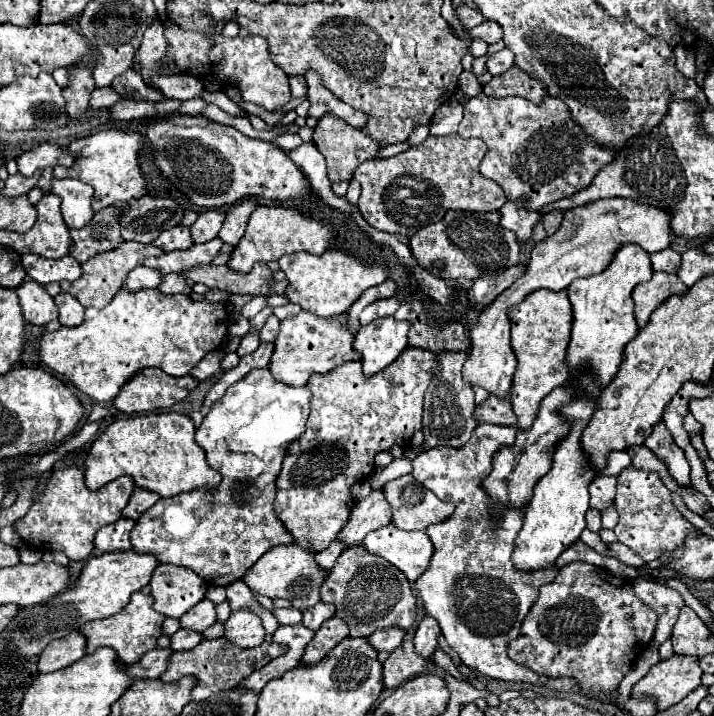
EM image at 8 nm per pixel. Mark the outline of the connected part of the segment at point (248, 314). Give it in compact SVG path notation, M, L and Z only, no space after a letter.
M255 296L255 298L251 298L245 306L243 306L243 310L241 310L241 314L247 318L247 320L251 320L257 312L261 312L263 308L267 306L267 302L265 302L265 296Z

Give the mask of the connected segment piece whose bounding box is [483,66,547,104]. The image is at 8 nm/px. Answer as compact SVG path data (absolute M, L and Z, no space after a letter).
M513 66L509 72L501 76L495 76L489 84L483 86L483 92L496 98L518 96L531 100L533 104L541 104L543 98L547 96L545 84L541 84L541 80L531 78L517 66Z

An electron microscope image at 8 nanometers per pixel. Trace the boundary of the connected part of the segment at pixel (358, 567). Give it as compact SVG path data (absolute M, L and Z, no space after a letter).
M353 546L341 552L335 568L321 584L321 602L335 604L337 618L345 620L351 638L369 638L381 628L411 630L415 624L415 596L409 580L379 556L369 554L363 546Z

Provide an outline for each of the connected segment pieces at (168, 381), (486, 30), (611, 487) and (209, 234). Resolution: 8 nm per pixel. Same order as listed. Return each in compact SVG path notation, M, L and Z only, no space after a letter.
M143 368L129 378L115 396L113 406L125 414L153 412L155 408L169 408L181 402L199 380L193 376L167 376L159 368Z
M487 20L487 22L473 28L473 38L479 38L487 44L497 44L501 40L501 36L503 36L503 32L501 32L501 26L497 22Z
M597 476L591 486L589 486L589 492L591 492L591 508L597 508L597 510L605 510L613 504L613 498L615 498L615 476Z
M207 210L207 212L199 214L195 224L189 226L193 242L195 244L203 244L203 242L213 240L217 236L219 228L223 226L223 220L225 220L225 214L217 212L217 210Z

